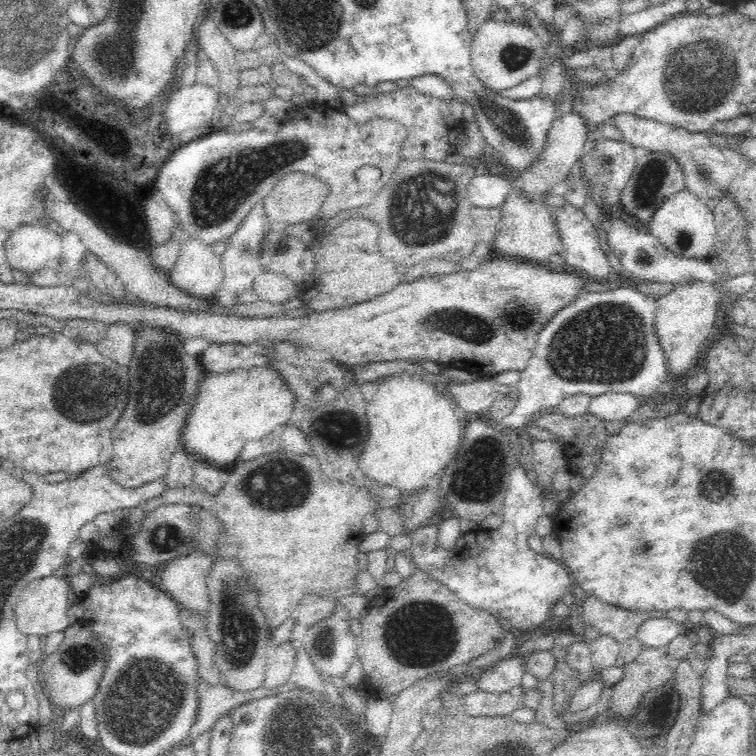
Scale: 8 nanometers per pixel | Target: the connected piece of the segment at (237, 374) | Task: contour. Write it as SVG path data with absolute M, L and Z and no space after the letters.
M267 363L248 369L238 368L222 374L209 373L199 382L194 406L183 428L181 434L183 451L213 464L220 470L230 468L240 458L240 452L248 440L262 440L266 434L283 429L288 424L295 402L295 396L284 383L284 379Z

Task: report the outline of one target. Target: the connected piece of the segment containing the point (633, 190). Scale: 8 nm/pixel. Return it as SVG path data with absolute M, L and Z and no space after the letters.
M664 151L640 152L632 177L622 190L617 209L632 218L634 224L646 229L652 221L654 212L660 207L660 203L664 202L664 198L685 189L682 165L670 153L664 153Z

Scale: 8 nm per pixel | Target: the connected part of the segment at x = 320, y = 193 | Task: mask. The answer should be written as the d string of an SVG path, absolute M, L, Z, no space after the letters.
M303 172L286 174L263 199L267 218L278 218L286 224L298 224L314 218L328 196L330 188Z

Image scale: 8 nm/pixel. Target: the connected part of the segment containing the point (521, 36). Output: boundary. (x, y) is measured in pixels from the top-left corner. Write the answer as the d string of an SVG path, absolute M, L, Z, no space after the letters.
M487 19L473 35L471 67L476 78L491 90L514 88L534 75L545 65L545 44L534 29L519 21Z

